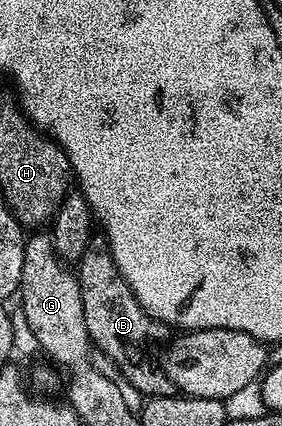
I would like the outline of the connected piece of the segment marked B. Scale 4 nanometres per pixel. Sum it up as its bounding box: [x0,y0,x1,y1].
[77,234,176,397]

